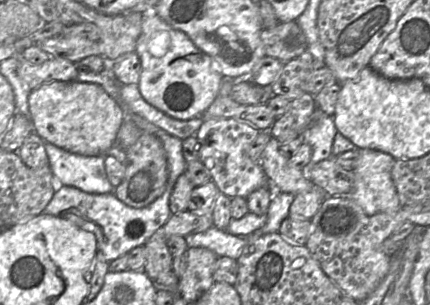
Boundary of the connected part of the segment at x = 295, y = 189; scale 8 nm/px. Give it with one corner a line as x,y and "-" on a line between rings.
271,137
259,159
273,189
293,195
309,192
314,183
303,175
302,170
289,166
289,159
280,153
280,145
276,138

